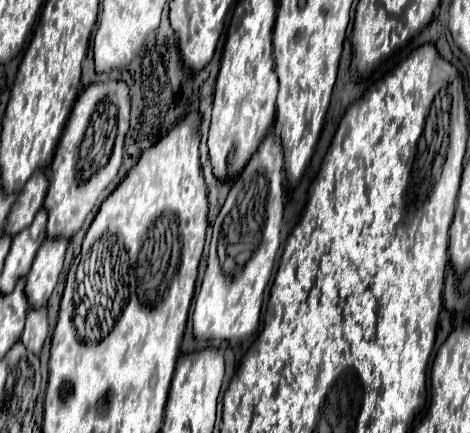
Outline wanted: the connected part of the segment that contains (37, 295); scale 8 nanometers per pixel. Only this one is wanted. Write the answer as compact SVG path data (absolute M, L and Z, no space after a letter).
M46 238L42 242L34 258L34 264L26 276L26 296L32 308L46 306L62 272L66 246L68 246L66 238Z

